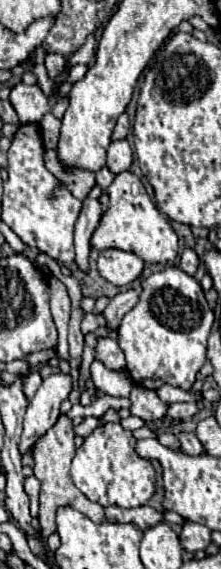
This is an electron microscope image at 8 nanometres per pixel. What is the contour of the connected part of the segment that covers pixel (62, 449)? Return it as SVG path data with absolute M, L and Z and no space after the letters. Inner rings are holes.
M60 414L58 422L34 444L32 458L34 458L34 476L40 480L42 490L40 490L40 526L42 526L42 536L48 536L54 532L54 518L56 510L60 506L72 506L86 514L92 522L102 522L104 520L104 508L96 502L90 502L72 482L70 478L70 462L74 458L74 424L66 414Z

